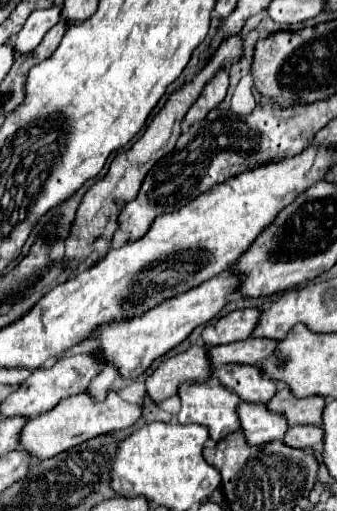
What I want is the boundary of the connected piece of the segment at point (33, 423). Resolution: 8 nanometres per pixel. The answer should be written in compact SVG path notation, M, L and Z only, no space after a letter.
M83 391L79 395L63 399L49 413L43 413L43 415L31 419L21 431L21 447L27 449L37 459L47 459L47 457L53 457L53 455L57 455L61 451L67 451L67 449L71 449L75 445L81 445L81 443L89 441L91 437L127 429L141 415L143 415L143 405L127 403L117 391L109 391L103 401L95 401L91 397L91 393Z

